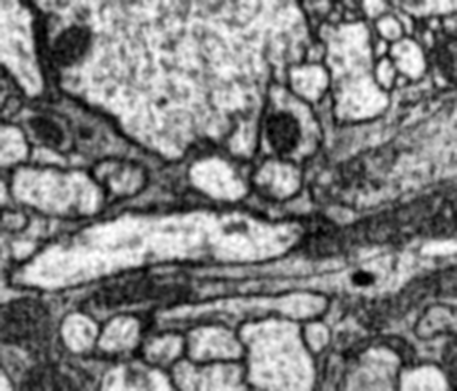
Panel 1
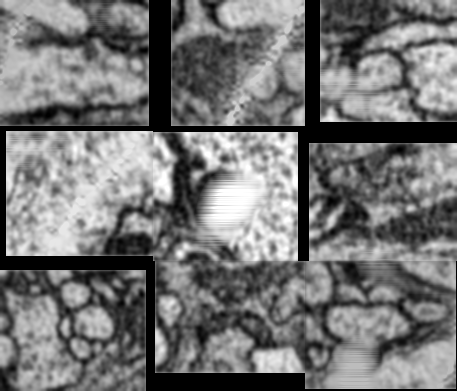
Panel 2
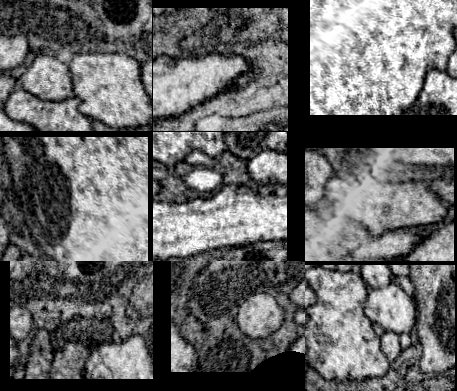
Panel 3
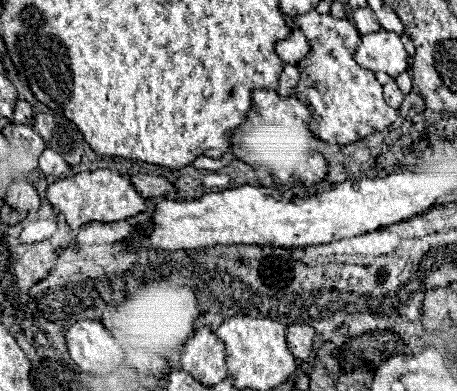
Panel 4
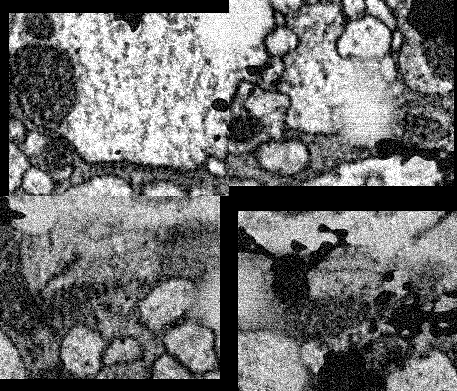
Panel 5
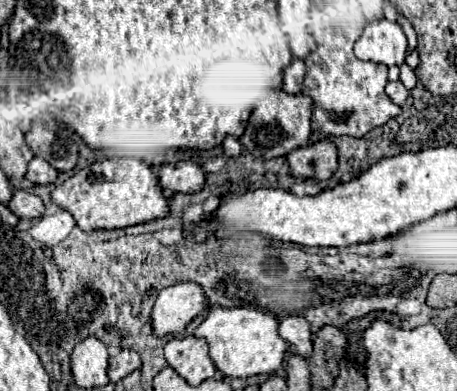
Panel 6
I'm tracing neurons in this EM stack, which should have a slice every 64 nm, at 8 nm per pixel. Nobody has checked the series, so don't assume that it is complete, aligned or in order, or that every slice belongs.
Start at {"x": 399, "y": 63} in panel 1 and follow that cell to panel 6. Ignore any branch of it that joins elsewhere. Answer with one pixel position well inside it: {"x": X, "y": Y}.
{"x": 387, "y": 44}

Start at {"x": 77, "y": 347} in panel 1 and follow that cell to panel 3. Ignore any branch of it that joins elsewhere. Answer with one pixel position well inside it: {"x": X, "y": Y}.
{"x": 262, "y": 316}

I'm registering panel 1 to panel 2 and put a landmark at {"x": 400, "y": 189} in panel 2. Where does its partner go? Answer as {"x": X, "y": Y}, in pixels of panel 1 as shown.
{"x": 386, "y": 187}

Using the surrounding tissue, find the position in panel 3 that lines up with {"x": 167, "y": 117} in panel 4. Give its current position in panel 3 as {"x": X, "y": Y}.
{"x": 339, "y": 87}

